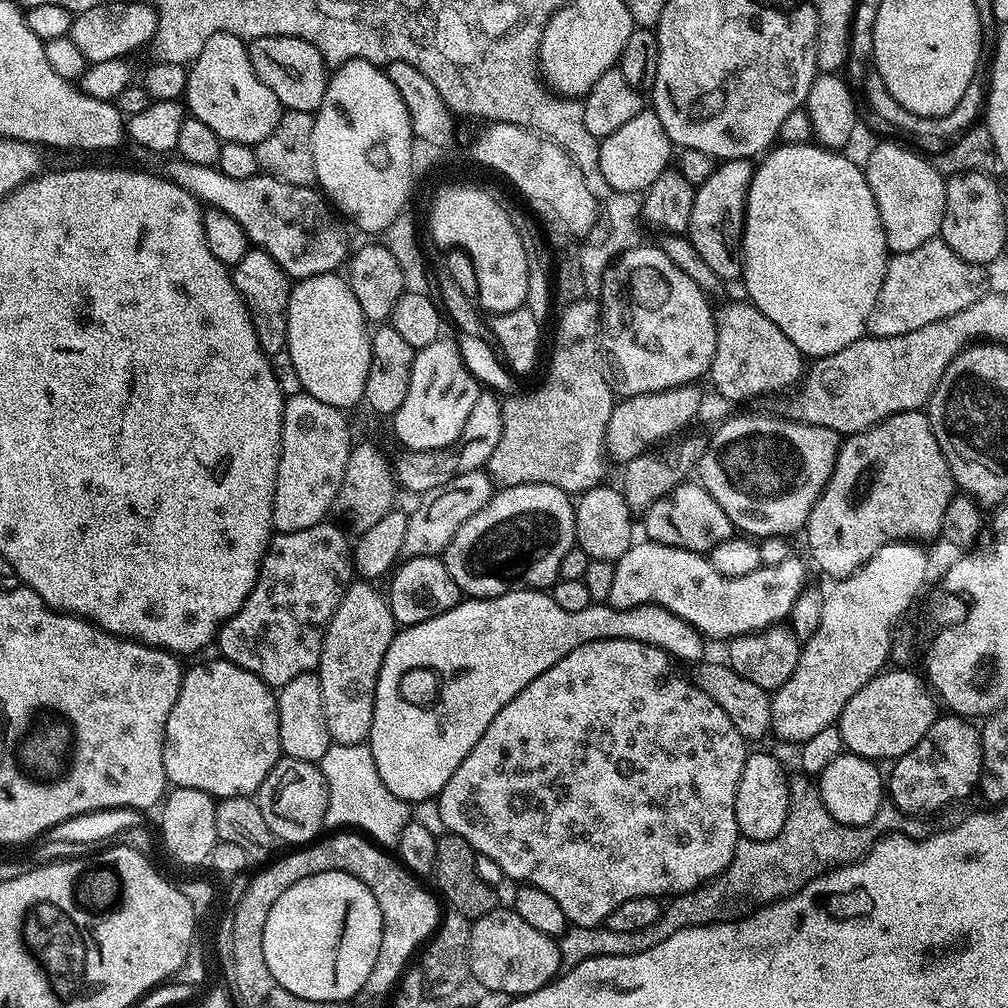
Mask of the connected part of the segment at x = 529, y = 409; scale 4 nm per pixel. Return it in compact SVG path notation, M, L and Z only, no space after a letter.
M585 298L563 305L562 311L548 377L540 388L525 396L509 395L500 405L502 438L498 438L486 465L493 485L500 488L545 484L579 494L605 483L610 460L604 439L614 407L614 388L602 359L600 305Z

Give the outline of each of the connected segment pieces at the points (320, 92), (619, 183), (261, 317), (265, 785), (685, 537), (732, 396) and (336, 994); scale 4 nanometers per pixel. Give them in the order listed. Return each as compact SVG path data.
M293 36L258 38L251 41L250 55L258 78L262 78L262 82L274 90L281 109L315 113L322 106L322 98L328 89L330 68L309 40Z
M645 110L634 114L630 122L626 122L614 134L600 140L600 169L602 178L610 182L615 192L647 192L649 186L666 171L674 160L672 139L662 130L662 122L658 122L658 114Z
M253 247L242 258L242 262L231 265L232 281L238 294L244 299L246 310L252 319L254 334L258 334L260 348L270 358L283 353L288 347L288 303L293 281L262 249Z
M284 756L262 782L262 786L254 799L258 810L262 810L262 818L266 818L266 826L276 836L277 841L303 846L311 844L321 835L324 827L324 815L328 809L328 787L319 763L302 762L298 758Z
M681 482L673 492L658 498L643 513L644 532L653 544L665 544L675 548L685 548L701 554L711 553L718 542L726 542L734 534L734 529L726 510L714 502L714 498L699 482Z
M750 302L717 307L716 349L712 359L712 384L728 400L752 400L771 392L784 392L801 383L806 372L804 353Z
M340 872L310 874L309 877L302 878L288 890L271 907L265 922L265 929L262 930L262 946L265 954L266 966L269 967L270 974L280 984L281 988L290 994L298 995L300 998L316 1000L333 1000L348 1002L351 996L356 996L360 991L368 988L368 979L374 970L374 962L378 962L378 946L382 946L382 930L384 929L384 919L382 910L378 910L378 902L374 898L371 890L354 875Z

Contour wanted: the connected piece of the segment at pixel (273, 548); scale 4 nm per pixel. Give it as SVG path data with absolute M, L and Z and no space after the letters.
M331 523L315 524L306 530L276 532L264 551L254 590L250 590L244 605L220 626L219 655L242 666L242 670L250 670L250 674L262 678L262 682L266 682L273 690L290 682L290 678L298 678L298 674L319 669L324 629L328 627L334 610L338 610L338 602L342 602L349 584L353 583L354 565L350 540L347 540L349 537L343 527Z

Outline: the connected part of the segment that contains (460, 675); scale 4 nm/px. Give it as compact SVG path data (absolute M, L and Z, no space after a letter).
M517 588L501 596L491 596L489 600L464 598L459 604L446 610L446 614L438 614L438 618L430 618L426 622L401 627L386 650L382 670L378 674L374 722L370 726L370 734L366 741L369 750L374 754L374 766L378 766L378 778L382 778L386 790L390 790L390 794L394 794L399 800L409 802L428 800L431 796L432 799L439 797L446 782L450 782L454 770L458 770L458 766L462 766L462 758L466 758L466 754L470 754L470 750L474 750L474 746L478 746L478 738L482 738L482 734L486 734L486 726L490 726L490 722L494 722L498 710L502 710L502 706L506 706L506 702L510 702L510 698L514 698L522 690L526 690L526 686L530 686L530 682L534 682L534 678L538 678L538 674L550 670L550 666L554 666L559 660L566 658L566 654L570 654L570 650L582 646L590 640L637 640L643 644L653 644L654 647L667 652L677 661L700 662L705 659L705 637L701 636L696 628L690 627L684 620L678 619L672 612L666 611L662 607L644 605L638 608L621 609L613 608L607 602L594 602L586 610L571 612L570 610L562 610L562 606L558 606L558 602L554 602L554 598L547 591L530 588Z

